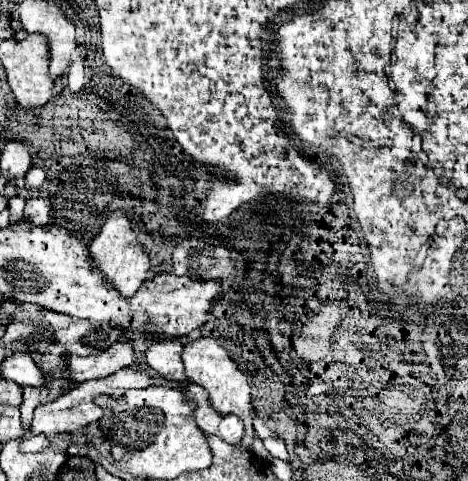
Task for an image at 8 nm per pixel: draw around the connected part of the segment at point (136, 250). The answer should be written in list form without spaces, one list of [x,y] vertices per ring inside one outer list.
[[[120,210],[112,212],[112,216],[102,226],[100,234],[90,244],[90,264],[92,264],[92,268],[100,270],[100,274],[120,292],[122,298],[130,298],[146,280],[150,260],[148,260],[148,254],[144,252],[142,244],[136,240],[136,236],[130,228],[130,220],[124,216],[124,212],[120,212]]]

